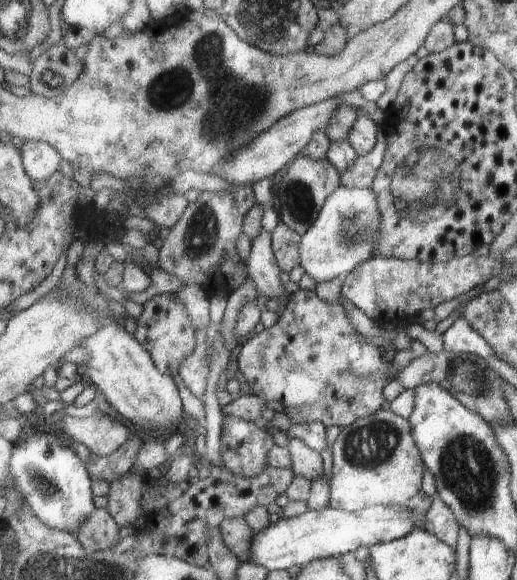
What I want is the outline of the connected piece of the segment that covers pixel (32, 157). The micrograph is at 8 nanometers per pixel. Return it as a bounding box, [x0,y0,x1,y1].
[19,139,64,181]

